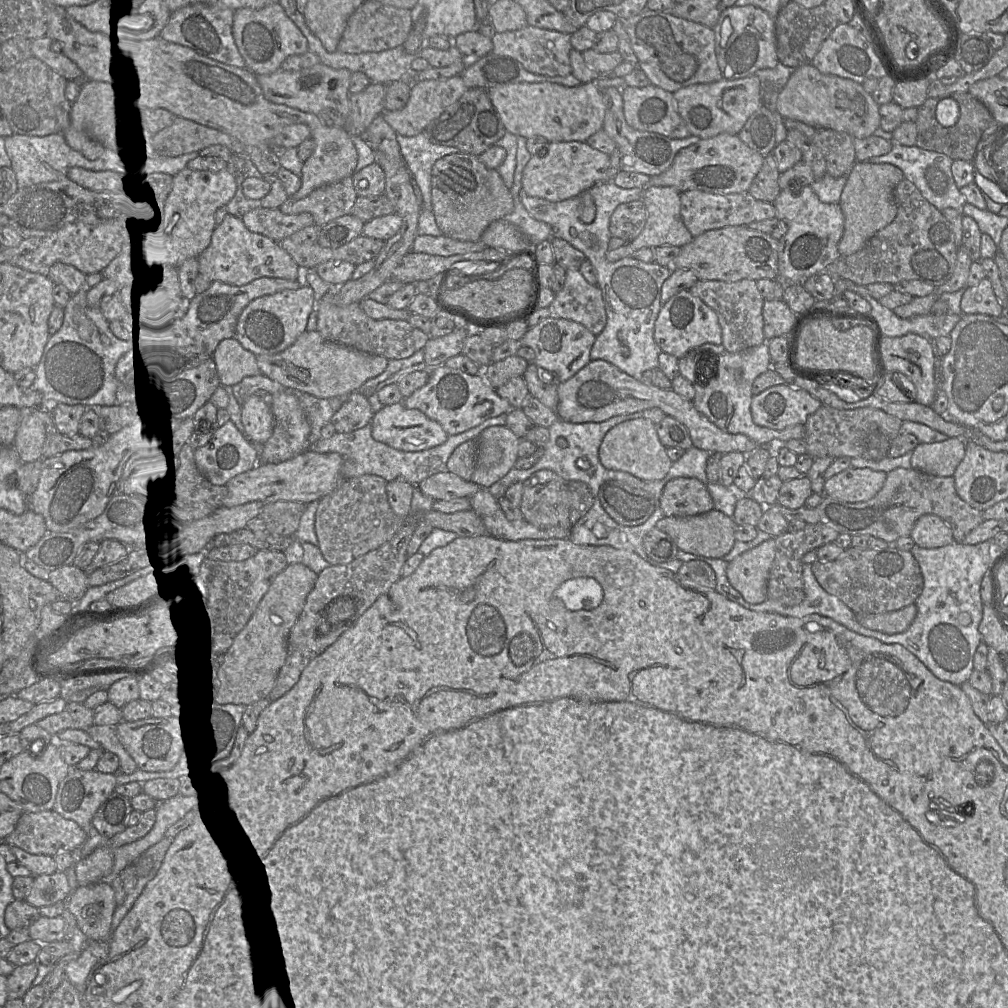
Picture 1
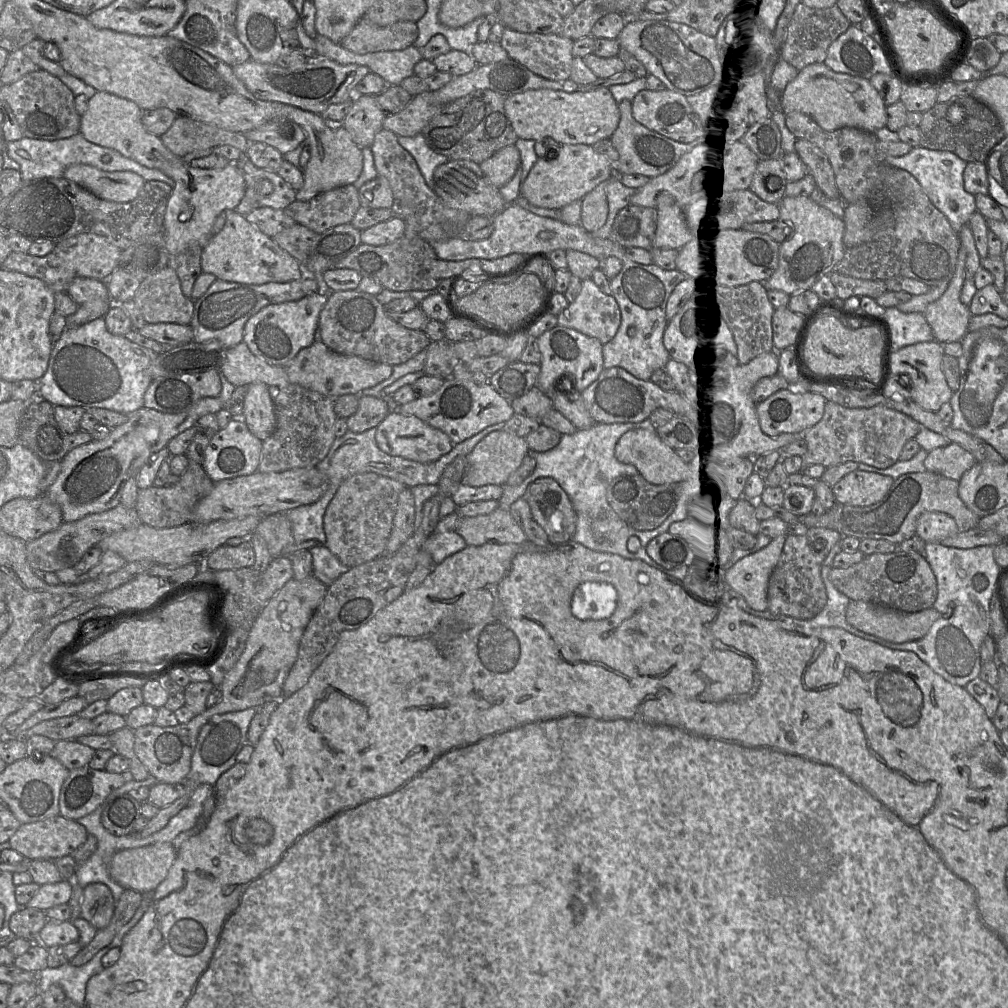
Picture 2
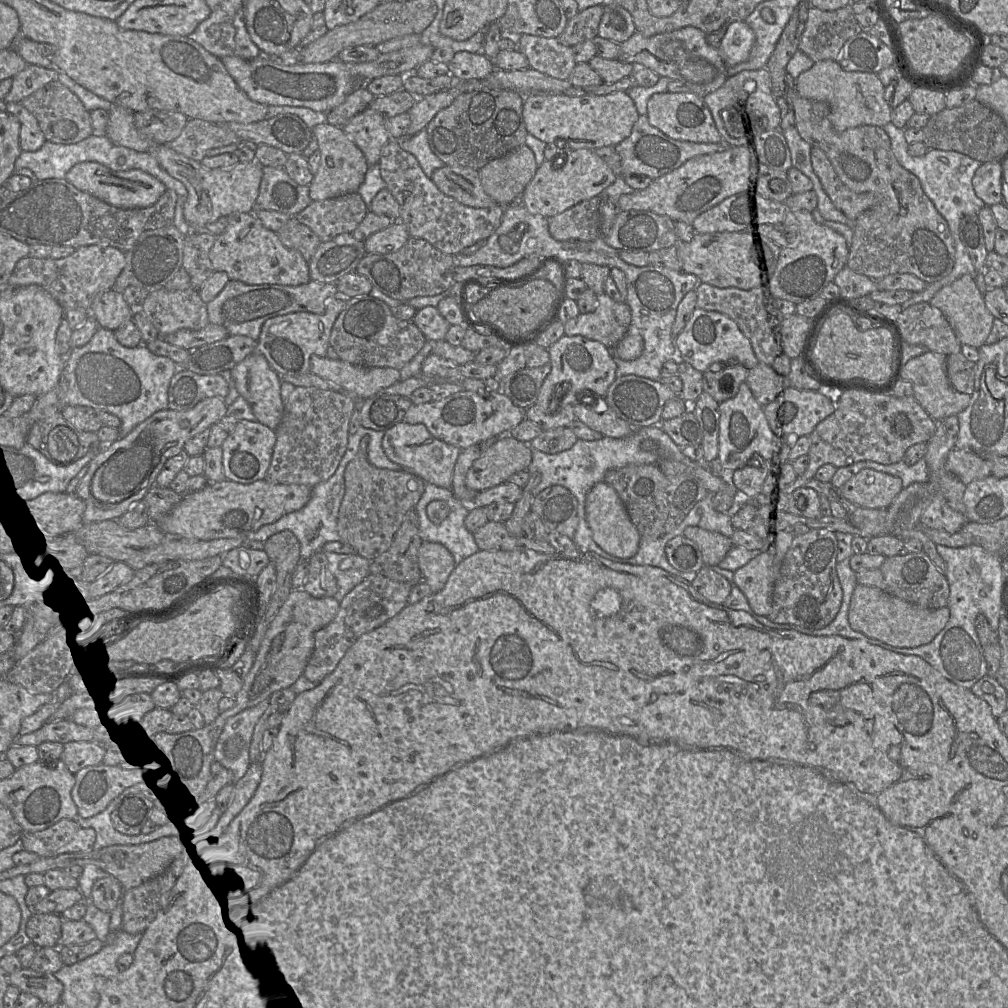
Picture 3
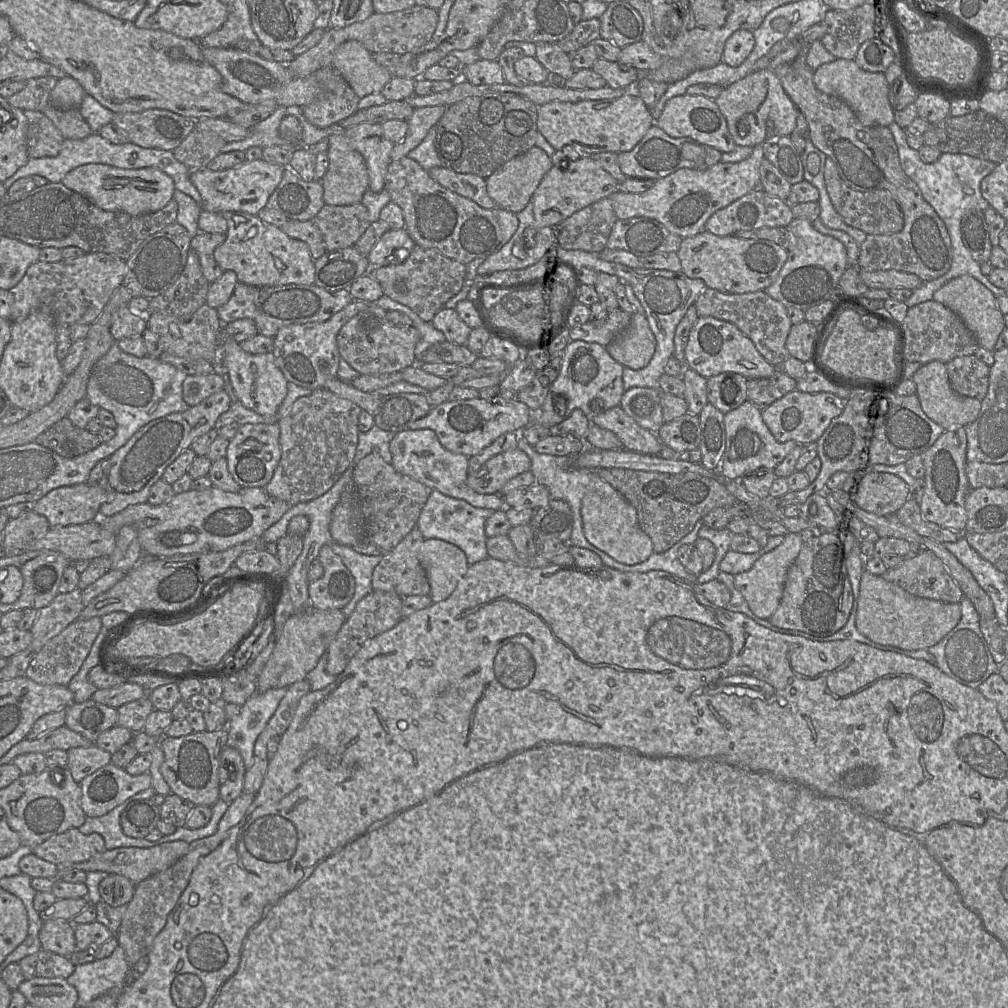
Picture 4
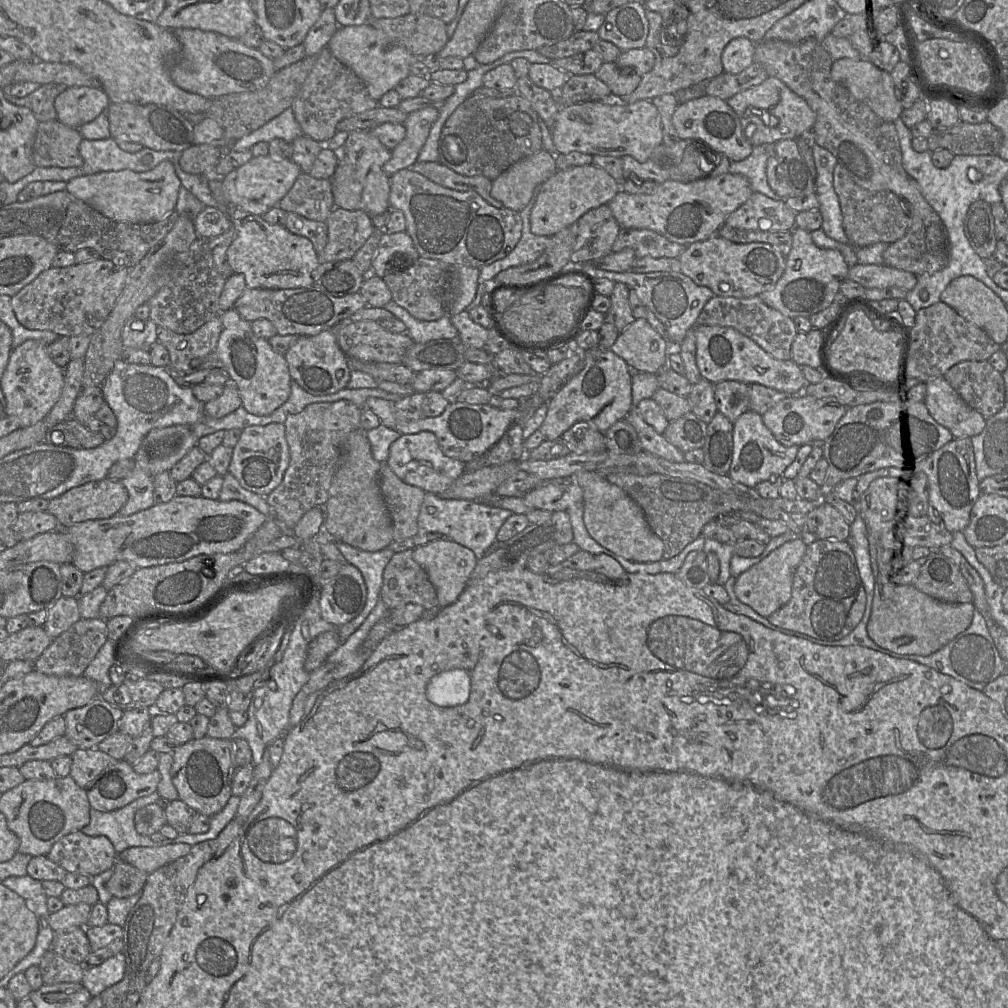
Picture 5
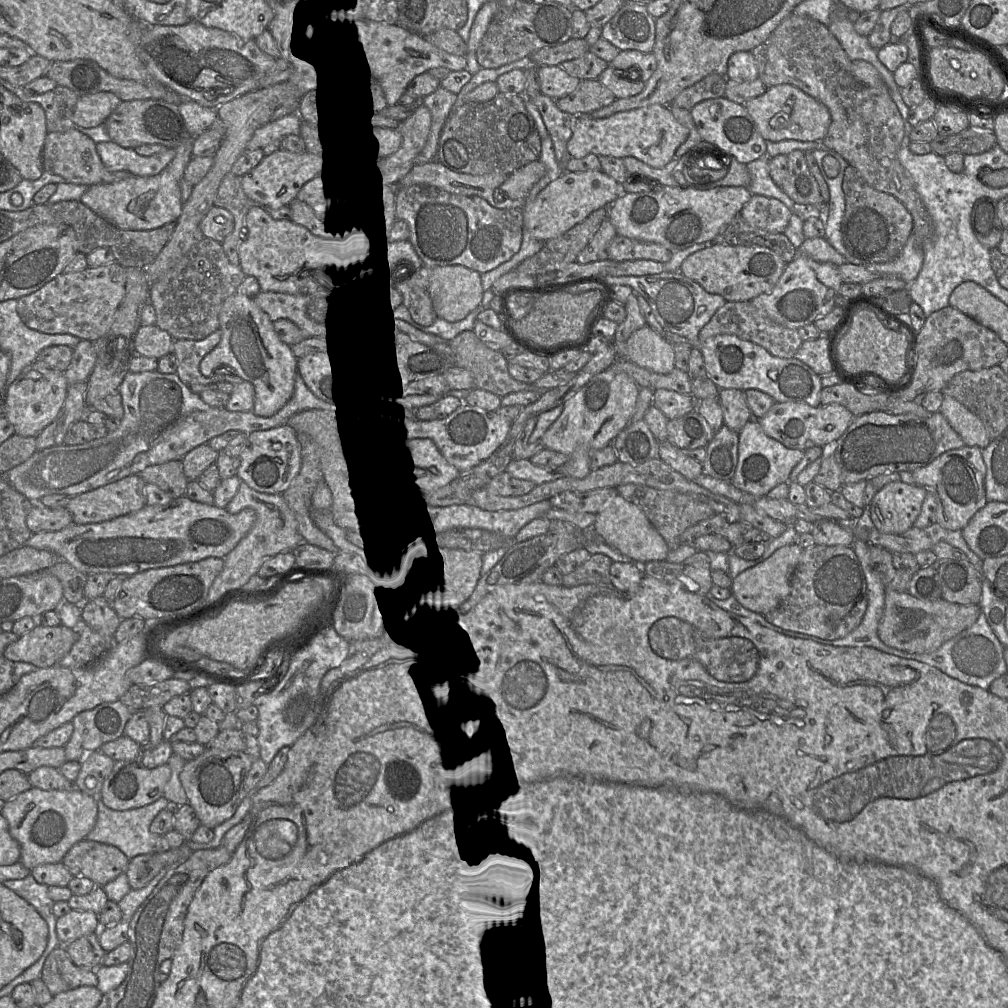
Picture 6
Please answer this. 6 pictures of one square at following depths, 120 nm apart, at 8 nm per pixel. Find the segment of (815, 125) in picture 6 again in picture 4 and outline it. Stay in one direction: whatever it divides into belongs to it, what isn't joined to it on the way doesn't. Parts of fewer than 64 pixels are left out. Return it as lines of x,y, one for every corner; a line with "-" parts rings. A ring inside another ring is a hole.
758,70
749,73
744,78
728,85
715,99
721,113
725,116
728,130
737,146
761,145
767,139
780,136
790,136
797,123
799,110
784,91
774,70
-
743,120
749,124
746,136
739,135
737,124

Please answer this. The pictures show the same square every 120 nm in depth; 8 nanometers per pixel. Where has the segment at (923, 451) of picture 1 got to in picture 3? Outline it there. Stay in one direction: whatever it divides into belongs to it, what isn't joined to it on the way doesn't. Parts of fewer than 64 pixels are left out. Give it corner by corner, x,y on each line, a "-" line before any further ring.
957,448
949,452
945,470
954,474
965,485
992,475
991,467
982,455

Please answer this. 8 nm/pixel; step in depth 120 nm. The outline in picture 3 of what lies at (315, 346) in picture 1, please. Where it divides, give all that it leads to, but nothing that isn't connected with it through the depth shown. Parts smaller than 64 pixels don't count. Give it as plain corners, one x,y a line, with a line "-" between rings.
313,355
310,359
310,373
332,381
366,399
382,388
394,385
400,380
400,371
390,367
364,367

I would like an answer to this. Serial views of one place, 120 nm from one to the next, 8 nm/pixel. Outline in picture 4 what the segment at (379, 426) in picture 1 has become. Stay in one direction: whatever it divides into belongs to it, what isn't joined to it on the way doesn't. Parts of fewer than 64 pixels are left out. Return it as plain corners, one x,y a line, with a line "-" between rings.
428,428
405,429
397,432
390,441
389,449
392,455
391,465
396,471
424,484
430,489
435,489
453,498
462,499
475,507
493,511
507,508
501,494
479,494
467,485
468,457
444,448
433,430

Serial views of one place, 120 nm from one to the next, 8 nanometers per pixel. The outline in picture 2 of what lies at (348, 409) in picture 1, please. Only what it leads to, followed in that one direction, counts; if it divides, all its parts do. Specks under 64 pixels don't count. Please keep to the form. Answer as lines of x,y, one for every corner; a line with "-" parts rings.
362,396
356,413
346,419
347,428
354,433
376,428
390,412
382,397

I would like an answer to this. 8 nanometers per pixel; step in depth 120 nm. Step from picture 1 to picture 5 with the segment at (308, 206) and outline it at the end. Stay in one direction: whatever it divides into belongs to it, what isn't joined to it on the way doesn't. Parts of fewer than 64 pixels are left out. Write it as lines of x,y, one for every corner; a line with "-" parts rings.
335,207
325,221
328,241
319,256
320,263
353,259
375,230
371,217
362,209

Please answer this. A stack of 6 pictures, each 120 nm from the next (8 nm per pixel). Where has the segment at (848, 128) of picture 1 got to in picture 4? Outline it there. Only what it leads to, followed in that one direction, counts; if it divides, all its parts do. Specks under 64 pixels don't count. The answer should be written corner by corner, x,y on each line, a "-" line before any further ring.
836,59
819,66
813,75
818,90
846,102
864,126
886,126
894,122
894,112
888,93
889,84
884,73
862,70
854,60

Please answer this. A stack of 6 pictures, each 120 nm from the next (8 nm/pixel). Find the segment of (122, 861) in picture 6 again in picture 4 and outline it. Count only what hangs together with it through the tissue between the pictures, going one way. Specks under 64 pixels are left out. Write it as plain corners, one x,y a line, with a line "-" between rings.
69,828
33,847
32,853
59,866
89,860
106,850
100,834
83,834
77,828

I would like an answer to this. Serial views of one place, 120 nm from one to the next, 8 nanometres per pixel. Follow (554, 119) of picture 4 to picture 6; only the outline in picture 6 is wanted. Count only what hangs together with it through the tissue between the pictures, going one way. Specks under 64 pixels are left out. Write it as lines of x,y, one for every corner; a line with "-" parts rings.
662,104
618,112
606,118
593,118
587,113
575,114
571,118
571,129
567,150
573,158
579,159
589,154
635,157
653,168
666,166
689,135
689,130
676,120
669,105

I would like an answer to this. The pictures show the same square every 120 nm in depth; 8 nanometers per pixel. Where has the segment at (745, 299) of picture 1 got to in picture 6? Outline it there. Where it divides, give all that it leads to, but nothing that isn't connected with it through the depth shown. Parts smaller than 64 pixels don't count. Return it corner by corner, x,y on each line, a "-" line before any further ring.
739,301
726,303
712,316
710,321
699,333
700,342
716,335
735,335
740,339
747,340
765,348
772,355
780,358
793,358
803,342
797,329
782,326
770,319
763,311
757,309
751,301

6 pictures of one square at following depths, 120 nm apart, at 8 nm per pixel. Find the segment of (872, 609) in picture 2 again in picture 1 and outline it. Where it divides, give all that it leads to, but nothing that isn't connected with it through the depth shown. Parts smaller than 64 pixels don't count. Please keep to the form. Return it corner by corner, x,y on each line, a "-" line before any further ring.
911,604
902,609
882,614
857,615
859,623
870,630
888,635
905,632
917,616
917,607

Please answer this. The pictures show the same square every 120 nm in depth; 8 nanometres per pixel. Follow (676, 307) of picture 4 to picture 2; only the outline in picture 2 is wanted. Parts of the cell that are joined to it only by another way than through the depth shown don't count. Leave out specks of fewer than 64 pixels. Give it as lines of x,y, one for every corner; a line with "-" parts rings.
626,253
621,258
622,269
619,274
610,280
612,295
619,305
621,312
621,324
614,338
603,345
604,368
620,367
628,371
634,377
648,381
652,373
659,368
664,368
671,356
663,344
663,335
667,326
666,305
674,288
687,275
679,270
665,270
655,264
640,264
630,260

